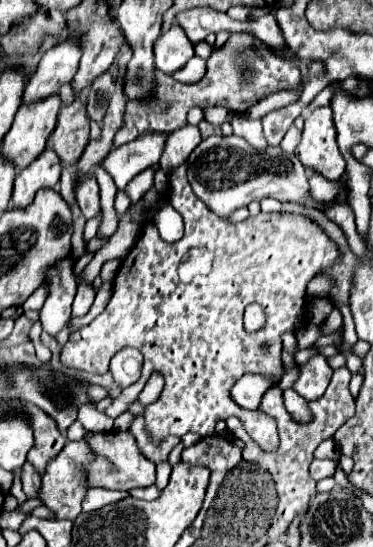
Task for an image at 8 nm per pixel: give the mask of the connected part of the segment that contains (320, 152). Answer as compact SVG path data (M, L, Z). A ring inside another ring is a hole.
M329 106L313 110L313 114L305 120L303 140L295 152L301 164L311 172L329 180L343 176L345 158L335 142L333 112Z

